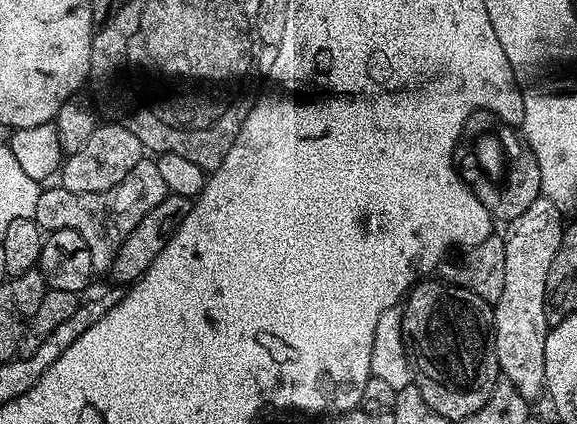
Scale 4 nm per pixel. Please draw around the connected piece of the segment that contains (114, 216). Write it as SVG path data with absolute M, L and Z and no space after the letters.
M151 157L137 161L121 185L113 185L113 189L105 189L101 193L73 193L62 185L49 186L44 186L37 197L36 225L45 233L57 229L73 229L73 233L81 233L85 245L89 245L95 270L99 273L110 272L125 237L129 237L129 233L137 229L141 217L145 217L149 209L161 205L169 193L156 160Z

